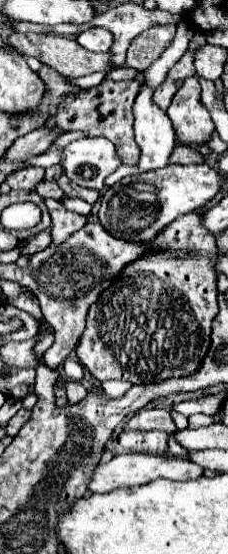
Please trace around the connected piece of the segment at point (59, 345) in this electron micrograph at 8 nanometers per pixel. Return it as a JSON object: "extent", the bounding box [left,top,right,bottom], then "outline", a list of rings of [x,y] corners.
{"extent":[21,223,147,369],"outline":[[[87,223],[83,229],[73,233],[59,247],[47,247],[31,257],[31,265],[21,269],[21,285],[31,289],[39,299],[43,317],[55,329],[55,341],[45,351],[45,363],[55,369],[65,361],[65,357],[75,349],[83,329],[89,305],[99,297],[105,287],[111,285],[111,279],[119,275],[119,271],[137,259],[147,249],[147,243],[131,243],[123,239],[115,239],[109,235],[101,223]]]}

